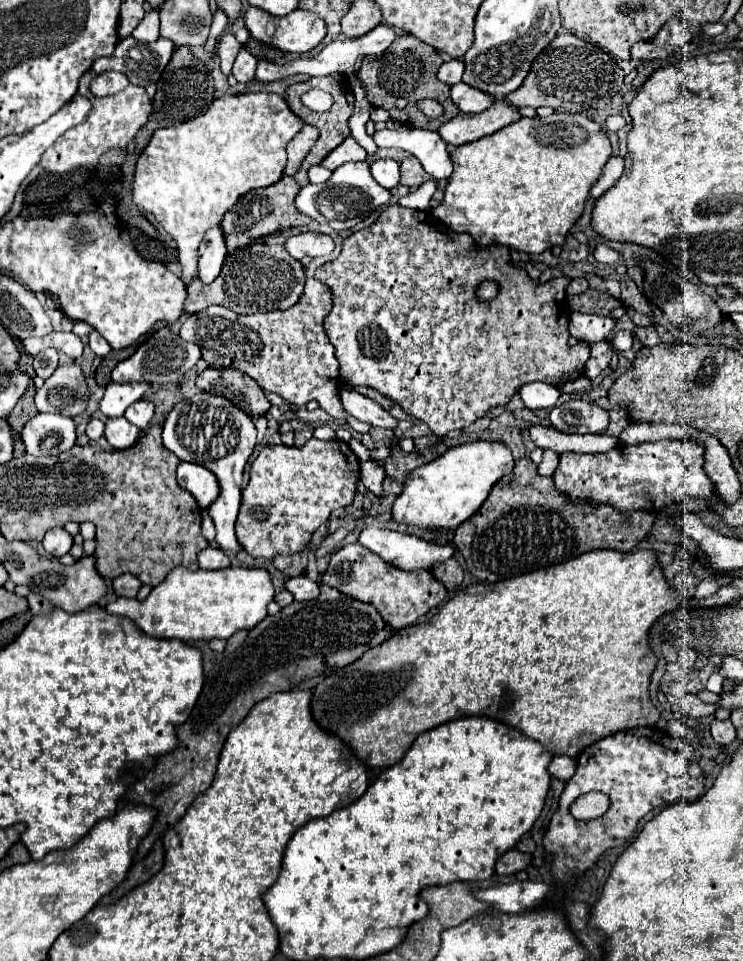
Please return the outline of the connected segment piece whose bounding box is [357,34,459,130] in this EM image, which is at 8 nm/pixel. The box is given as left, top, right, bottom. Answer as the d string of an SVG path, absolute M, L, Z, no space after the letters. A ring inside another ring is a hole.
M399 36L389 48L387 52L383 52L381 56L365 56L363 64L357 72L357 78L361 82L361 86L367 92L367 100L371 106L375 108L385 108L393 120L399 120L405 126L413 126L413 128L429 128L429 130L437 130L443 122L451 120L453 116L459 114L457 106L453 106L451 98L449 98L449 86L437 80L437 70L443 64L441 56L437 54L437 50L433 46L423 44L421 40L417 40L415 36ZM397 98L405 98L409 104L407 108L399 110L395 106ZM431 98L435 102L439 102L443 106L443 116L441 118L429 118L425 116L419 108L417 102Z

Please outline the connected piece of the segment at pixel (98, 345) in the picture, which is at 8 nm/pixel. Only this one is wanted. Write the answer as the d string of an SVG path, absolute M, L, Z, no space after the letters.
M93 330L93 332L89 334L89 348L91 348L97 356L105 356L105 354L109 354L109 350L111 350L109 342L107 342L97 330Z

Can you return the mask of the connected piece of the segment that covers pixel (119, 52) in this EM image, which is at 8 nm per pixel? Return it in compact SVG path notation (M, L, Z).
M129 36L117 44L113 56L99 58L93 64L93 70L97 74L115 70L125 74L135 86L149 86L161 78L161 72L167 66L173 50L175 44L165 38L159 38L157 42L149 44Z

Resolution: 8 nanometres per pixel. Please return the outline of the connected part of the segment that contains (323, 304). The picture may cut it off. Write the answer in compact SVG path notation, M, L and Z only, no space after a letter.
M307 278L301 298L287 310L239 316L223 306L209 306L203 312L189 314L179 334L187 342L199 344L207 364L241 370L263 390L279 394L293 406L305 406L307 402L317 400L329 416L345 420L352 429L364 434L371 426L349 416L339 398L339 362L323 328L323 320L331 308L331 288L315 278Z

